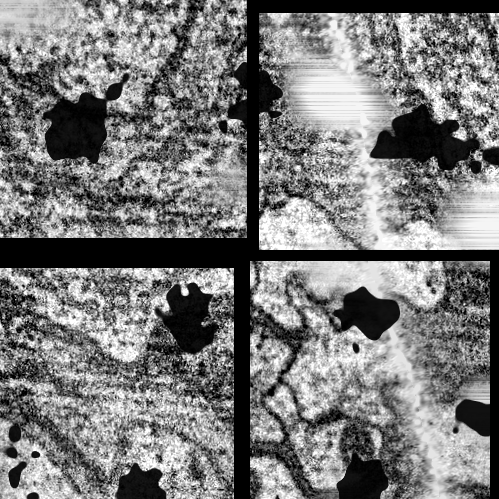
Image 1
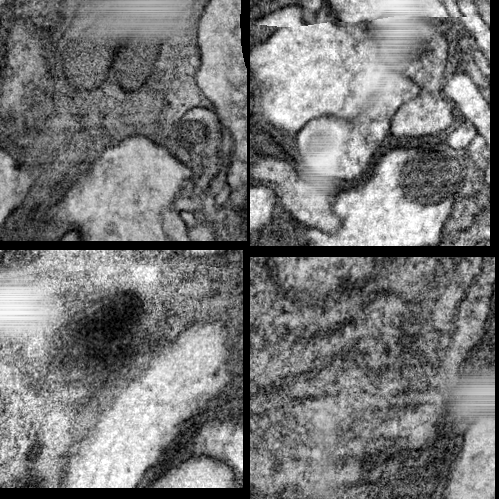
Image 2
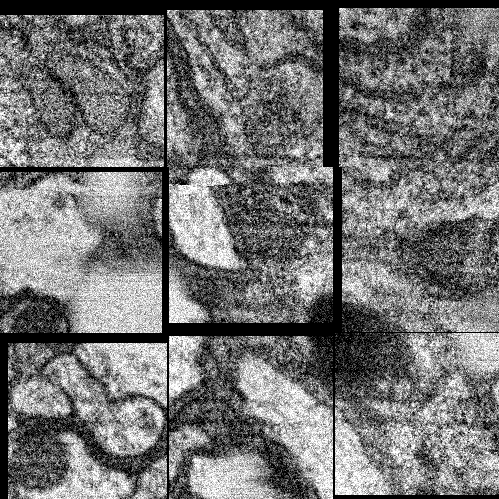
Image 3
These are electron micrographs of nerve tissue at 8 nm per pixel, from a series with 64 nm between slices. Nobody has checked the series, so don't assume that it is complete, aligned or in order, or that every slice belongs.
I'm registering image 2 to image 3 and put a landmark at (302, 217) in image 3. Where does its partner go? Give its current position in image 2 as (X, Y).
(372, 475)

